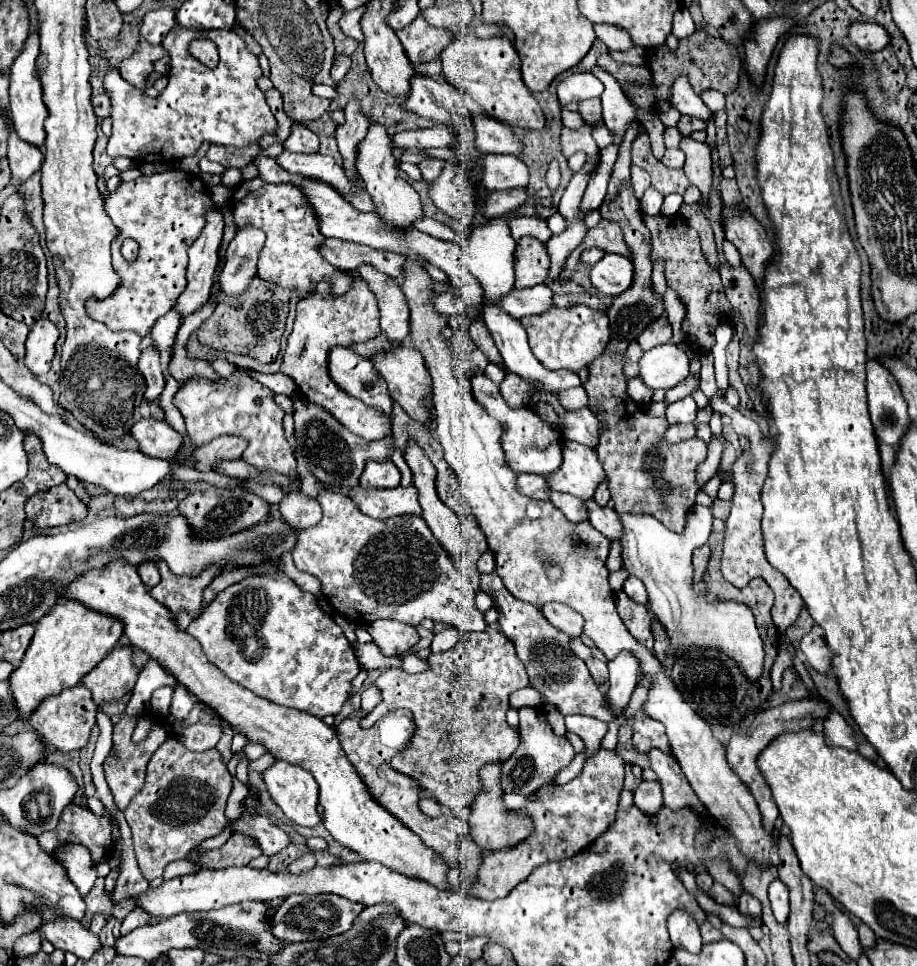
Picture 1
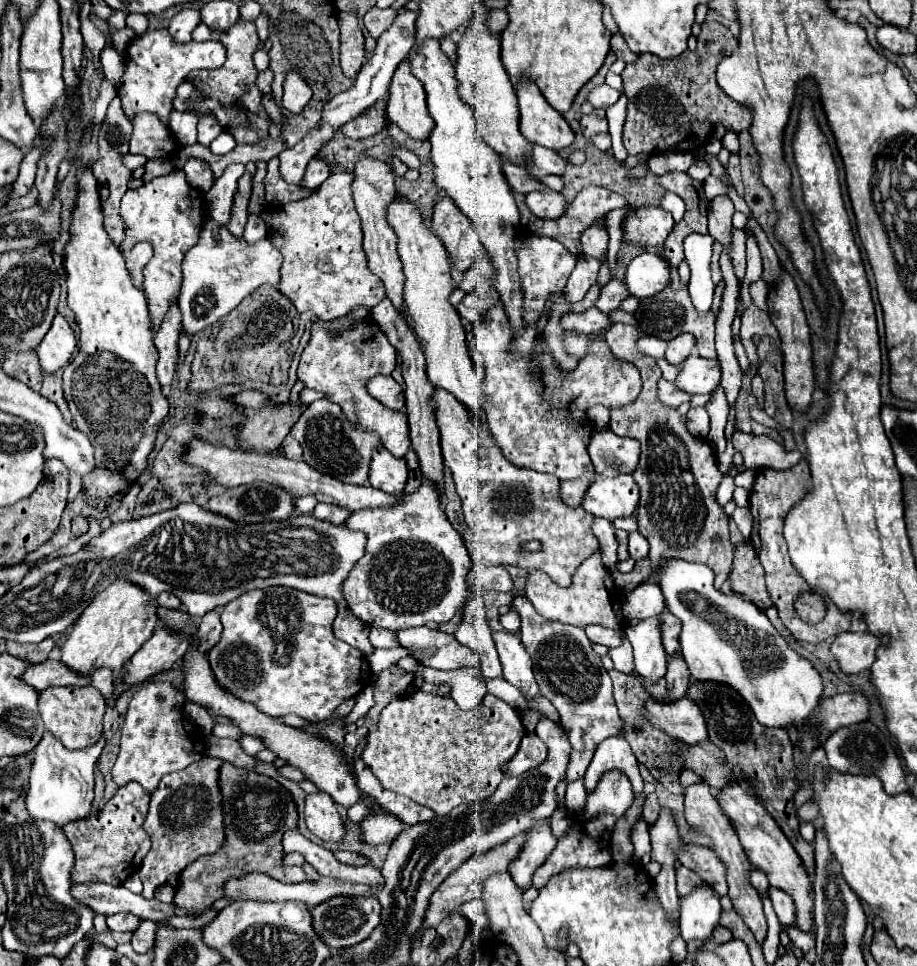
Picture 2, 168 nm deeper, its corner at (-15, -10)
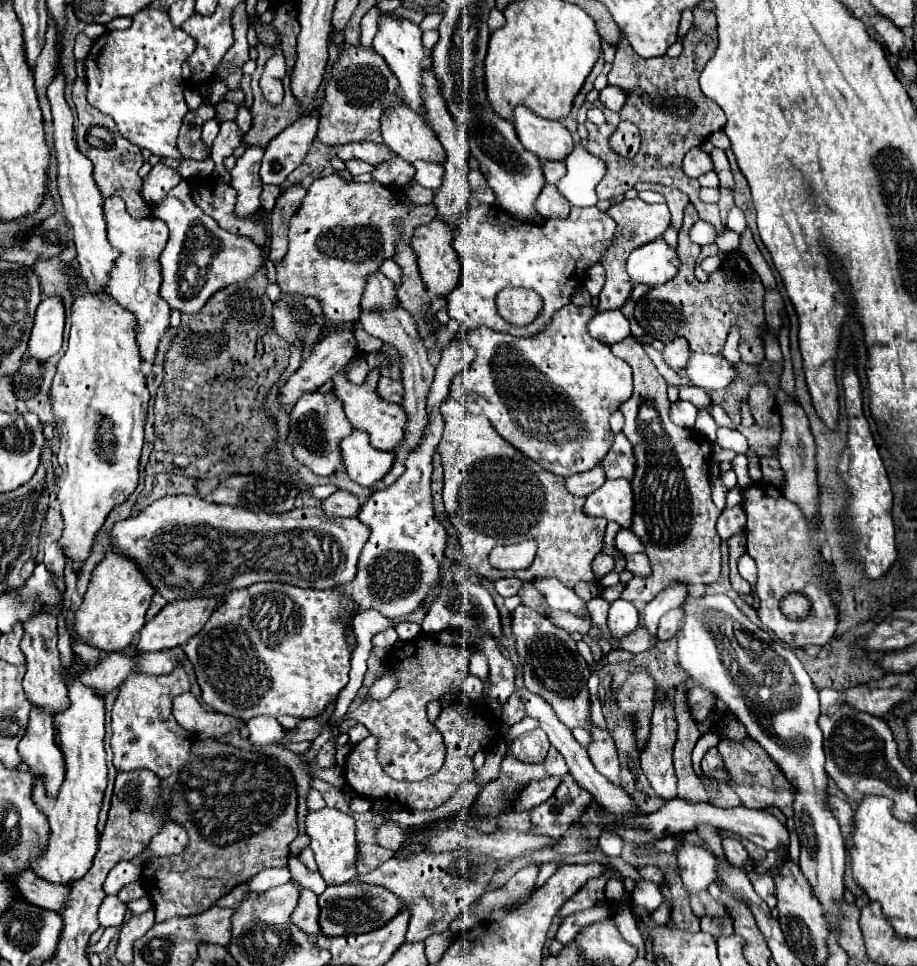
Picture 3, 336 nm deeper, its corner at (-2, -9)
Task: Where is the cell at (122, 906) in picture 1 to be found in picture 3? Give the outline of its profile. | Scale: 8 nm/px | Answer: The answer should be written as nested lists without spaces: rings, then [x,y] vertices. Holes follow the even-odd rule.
[[[106,896],[100,906],[98,918],[104,928],[106,926],[120,926],[124,922],[124,914],[126,914],[126,904],[118,896]]]

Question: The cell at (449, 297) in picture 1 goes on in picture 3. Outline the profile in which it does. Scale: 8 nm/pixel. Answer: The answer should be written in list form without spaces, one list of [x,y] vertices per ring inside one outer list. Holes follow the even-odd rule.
[[[494,204],[470,206],[466,220],[458,224],[454,237],[454,249],[462,264],[462,274],[458,286],[446,296],[448,314],[466,330],[488,326],[512,336],[534,336],[546,328],[554,312],[570,304],[574,290],[586,280],[586,270],[602,260],[604,252],[616,240],[614,236],[616,222],[608,212],[600,212],[596,206],[572,208],[568,220],[546,220],[544,224],[516,220]],[[582,262],[584,268],[580,268]],[[508,286],[530,288],[544,300],[542,312],[526,328],[514,328],[496,312],[494,298]]]

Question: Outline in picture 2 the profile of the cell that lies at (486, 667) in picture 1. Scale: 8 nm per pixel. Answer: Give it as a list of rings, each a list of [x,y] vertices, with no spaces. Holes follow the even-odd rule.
[[[421,689],[409,693],[407,697],[393,697],[391,703],[381,711],[377,727],[379,729],[375,733],[367,733],[365,737],[367,743],[361,753],[363,761],[371,767],[385,789],[413,799],[415,803],[433,809],[437,815],[447,815],[461,803],[489,799],[503,781],[501,767],[513,759],[525,735],[519,711],[491,693],[483,697],[483,711],[463,711],[451,695],[443,697],[437,693],[425,693]]]

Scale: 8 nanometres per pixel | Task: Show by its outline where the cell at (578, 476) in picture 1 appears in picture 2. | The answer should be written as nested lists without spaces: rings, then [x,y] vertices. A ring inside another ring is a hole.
[[[595,473],[593,483],[583,495],[581,507],[597,517],[605,517],[609,521],[617,517],[629,517],[639,503],[639,487],[635,485],[631,475],[617,473],[613,477],[605,477]]]

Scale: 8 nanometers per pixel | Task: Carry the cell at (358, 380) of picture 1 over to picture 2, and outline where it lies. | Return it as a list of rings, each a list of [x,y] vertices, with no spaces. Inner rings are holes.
[[[375,375],[371,381],[367,381],[367,391],[381,405],[393,411],[405,411],[403,389],[391,375]]]

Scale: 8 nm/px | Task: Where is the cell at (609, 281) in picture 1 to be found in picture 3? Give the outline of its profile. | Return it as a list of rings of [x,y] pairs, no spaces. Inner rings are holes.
[[[664,238],[644,244],[642,248],[636,248],[626,262],[626,270],[630,272],[634,286],[664,284],[678,274],[678,268],[680,268],[678,252],[676,248],[668,246]]]

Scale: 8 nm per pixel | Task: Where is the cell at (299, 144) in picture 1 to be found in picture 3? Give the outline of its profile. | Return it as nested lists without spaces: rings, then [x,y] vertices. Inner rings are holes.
[[[300,186],[288,188],[278,200],[272,210],[272,244],[270,244],[270,260],[272,264],[282,262],[288,250],[288,224],[290,218],[296,214],[304,200],[306,190]]]

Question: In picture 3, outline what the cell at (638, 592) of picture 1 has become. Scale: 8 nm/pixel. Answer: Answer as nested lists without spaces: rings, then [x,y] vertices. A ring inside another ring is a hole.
[[[616,600],[610,604],[610,610],[608,610],[608,630],[610,630],[610,636],[618,642],[620,638],[628,636],[630,632],[636,630],[638,626],[638,612],[634,608],[634,604],[626,602],[626,600]]]

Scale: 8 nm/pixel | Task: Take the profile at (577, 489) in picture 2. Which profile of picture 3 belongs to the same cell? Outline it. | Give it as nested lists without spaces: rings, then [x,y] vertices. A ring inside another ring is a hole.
[[[600,466],[592,468],[588,472],[580,472],[580,474],[566,478],[568,492],[576,494],[576,496],[588,496],[590,492],[594,492],[594,488],[600,488],[604,482],[606,482],[606,474]]]

